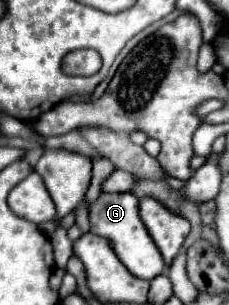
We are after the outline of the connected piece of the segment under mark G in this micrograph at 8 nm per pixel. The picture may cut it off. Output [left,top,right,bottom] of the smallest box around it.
[89,192,165,281]

